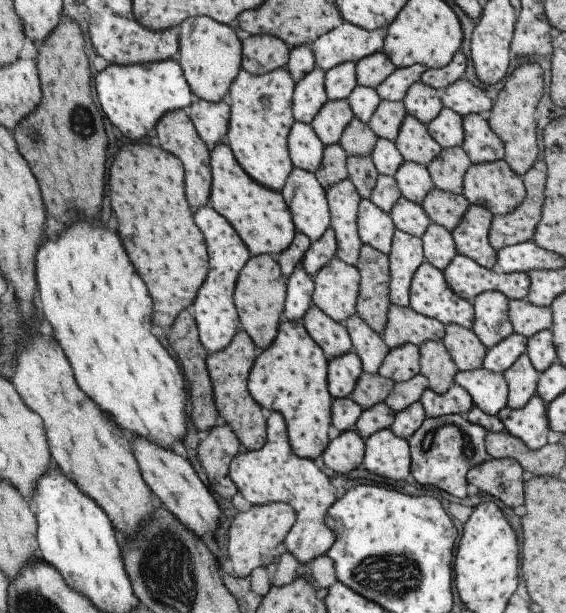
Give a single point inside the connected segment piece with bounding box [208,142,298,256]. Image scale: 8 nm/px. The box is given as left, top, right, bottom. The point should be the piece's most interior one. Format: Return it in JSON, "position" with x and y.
{"position":[261,217]}

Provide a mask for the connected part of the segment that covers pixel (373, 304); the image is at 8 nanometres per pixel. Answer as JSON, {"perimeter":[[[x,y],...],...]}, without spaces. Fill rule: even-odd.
{"perimeter":[[[363,244],[356,267],[361,274],[357,314],[374,332],[382,336],[391,305],[389,256],[373,246]]]}

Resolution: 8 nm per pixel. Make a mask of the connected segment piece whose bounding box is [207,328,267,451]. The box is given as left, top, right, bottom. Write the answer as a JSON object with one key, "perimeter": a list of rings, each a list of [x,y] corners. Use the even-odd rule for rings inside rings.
{"perimeter":[[[240,328],[226,348],[214,354],[209,353],[207,356],[207,369],[213,384],[215,405],[220,419],[231,426],[239,441],[246,446],[248,451],[262,448],[267,439],[267,420],[262,414],[262,406],[258,404],[257,400],[254,400],[247,387],[248,377],[258,353],[258,347],[250,335]]]}

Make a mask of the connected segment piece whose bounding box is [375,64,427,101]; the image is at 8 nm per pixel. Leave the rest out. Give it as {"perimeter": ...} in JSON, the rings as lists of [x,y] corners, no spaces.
{"perimeter":[[[413,64],[409,67],[397,68],[386,80],[375,89],[381,100],[402,101],[407,90],[421,80],[422,73],[427,68],[423,64]]]}

